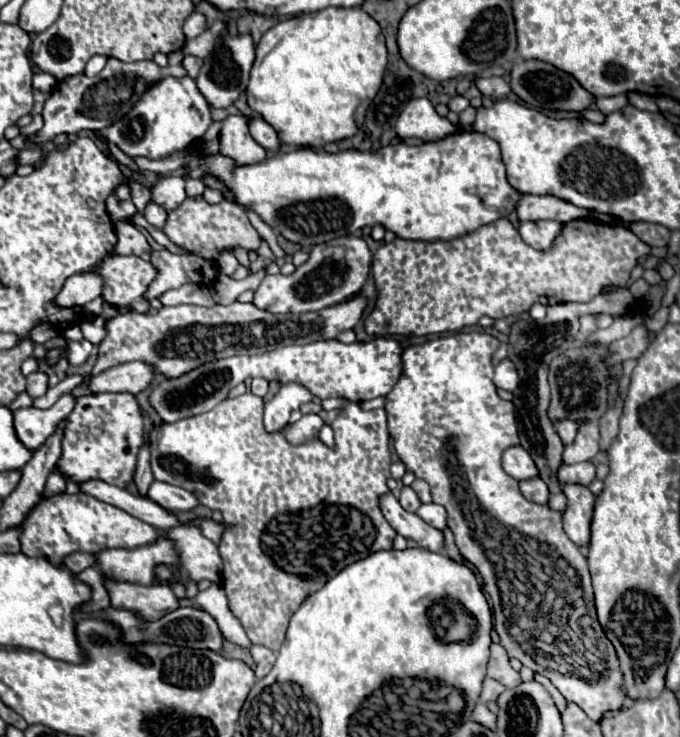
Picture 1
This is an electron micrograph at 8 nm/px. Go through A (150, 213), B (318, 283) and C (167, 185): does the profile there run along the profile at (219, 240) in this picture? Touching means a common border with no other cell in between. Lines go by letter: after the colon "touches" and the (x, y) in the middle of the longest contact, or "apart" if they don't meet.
A: touches (165, 220)
B: apart
C: touches (178, 206)

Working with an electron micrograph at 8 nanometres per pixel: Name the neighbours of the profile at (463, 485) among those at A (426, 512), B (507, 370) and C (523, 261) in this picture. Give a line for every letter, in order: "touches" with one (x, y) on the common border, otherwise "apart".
A: touches (443, 508)
B: touches (492, 378)
C: touches (448, 332)

